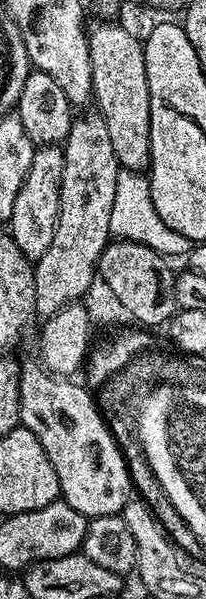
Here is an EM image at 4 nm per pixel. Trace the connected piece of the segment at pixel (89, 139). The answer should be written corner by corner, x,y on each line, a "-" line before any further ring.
92,111
88,117
76,116
61,148
65,159
65,175
61,175
61,207
57,231
53,231
53,243
49,243
49,251
45,251
45,255
41,255
38,261
34,262
35,312
43,319
66,309
72,303
82,302
83,293
90,291
91,284
96,284
99,260
113,237
110,231
110,215
113,212
117,179
121,170
119,160
113,155
109,127
98,112

